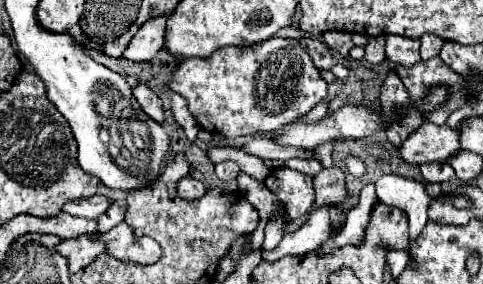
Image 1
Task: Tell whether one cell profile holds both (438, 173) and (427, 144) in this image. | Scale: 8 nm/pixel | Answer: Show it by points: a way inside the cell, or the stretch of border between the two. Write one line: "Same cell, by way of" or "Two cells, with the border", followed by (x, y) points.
Two cells, with the border (420, 167), (422, 164), (427, 163), (448, 163)

